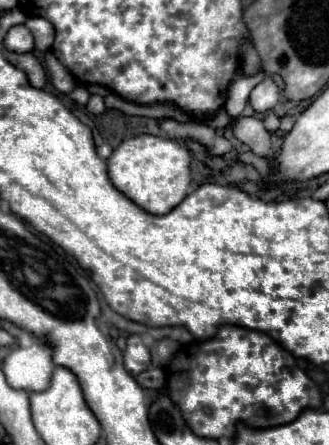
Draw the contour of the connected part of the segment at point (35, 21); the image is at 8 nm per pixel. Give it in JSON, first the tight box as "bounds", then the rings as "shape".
{"bounds":[25,16,55,52],"shape":[[[33,16],[25,22],[25,26],[33,32],[33,38],[35,38],[35,48],[41,50],[41,52],[47,52],[55,40],[55,30],[51,26],[51,22],[47,18],[41,18],[41,16]]]}

